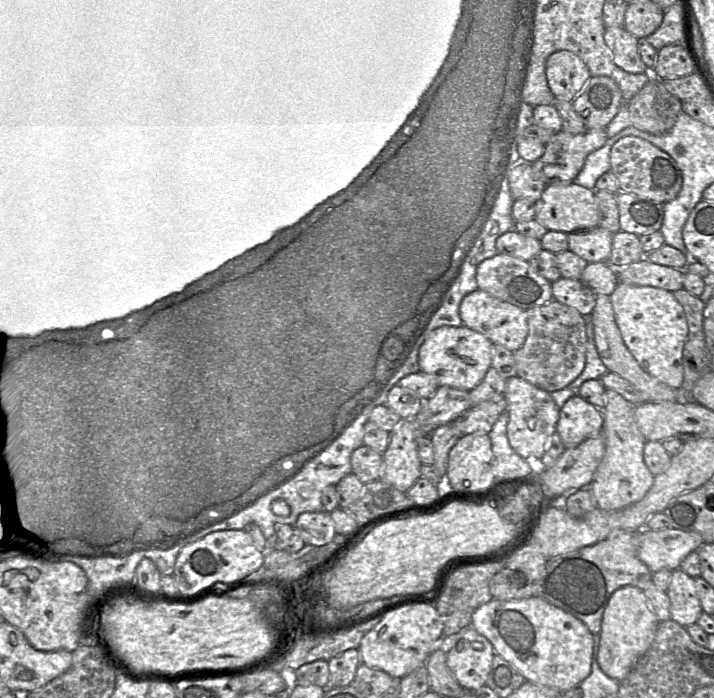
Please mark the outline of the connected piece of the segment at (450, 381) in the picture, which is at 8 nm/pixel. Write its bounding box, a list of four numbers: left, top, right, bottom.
[420,325,493,391]

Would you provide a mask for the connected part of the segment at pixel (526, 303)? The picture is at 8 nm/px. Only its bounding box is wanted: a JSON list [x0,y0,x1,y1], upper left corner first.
[476,253,553,310]

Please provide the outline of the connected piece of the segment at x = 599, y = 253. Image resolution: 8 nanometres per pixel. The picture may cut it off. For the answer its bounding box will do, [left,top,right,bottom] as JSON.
[568,226,614,263]

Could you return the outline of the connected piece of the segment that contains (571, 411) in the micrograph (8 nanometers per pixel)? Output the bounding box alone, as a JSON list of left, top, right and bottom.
[556,392,603,448]

